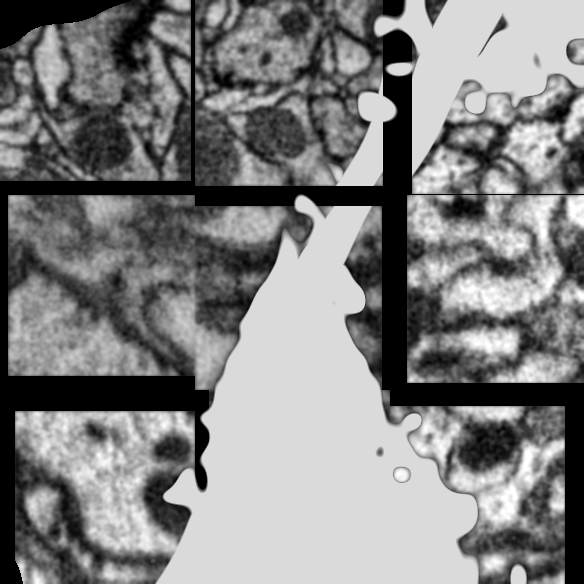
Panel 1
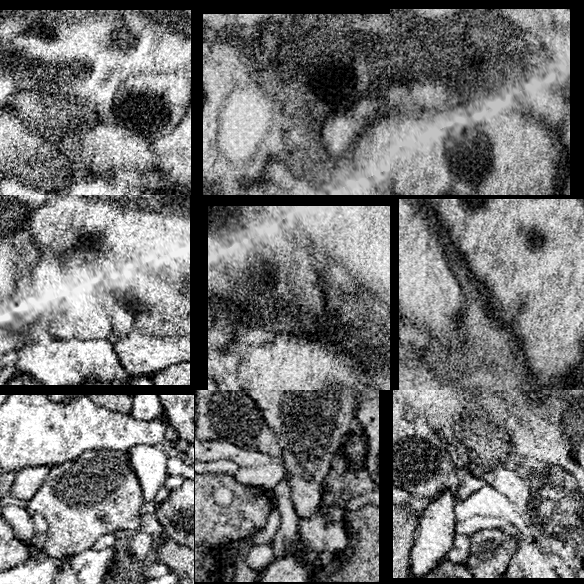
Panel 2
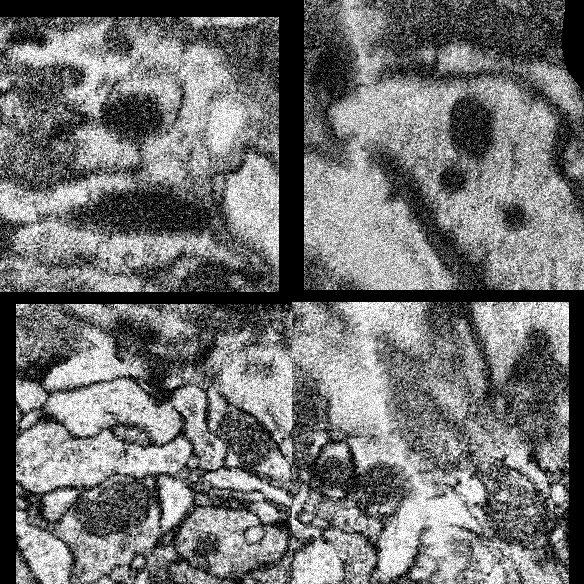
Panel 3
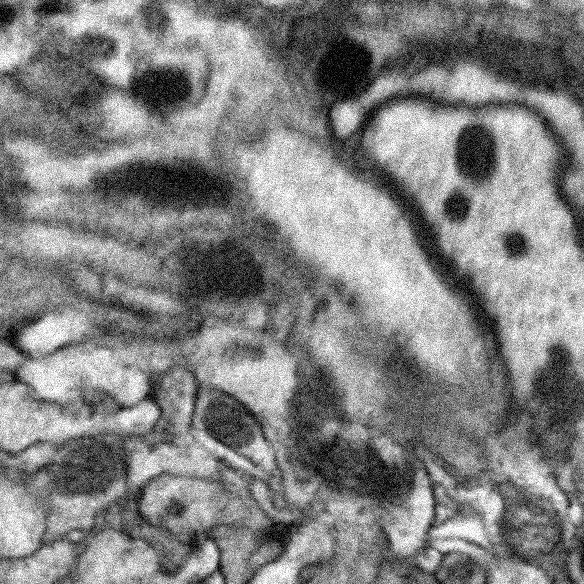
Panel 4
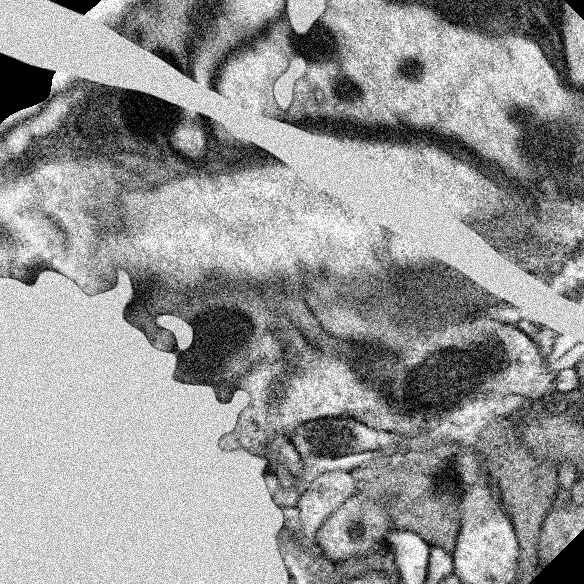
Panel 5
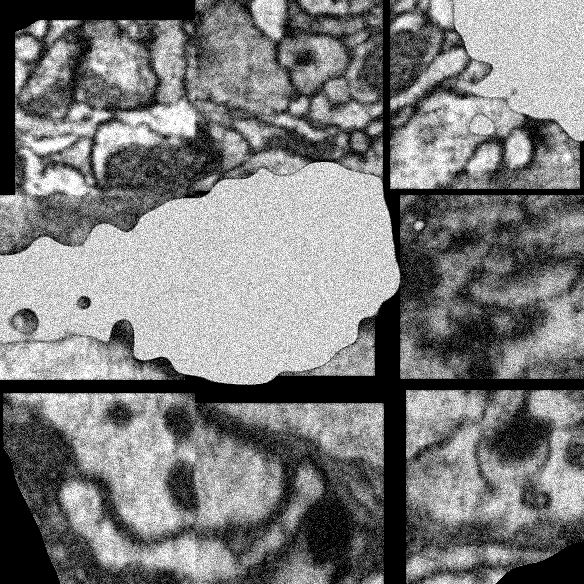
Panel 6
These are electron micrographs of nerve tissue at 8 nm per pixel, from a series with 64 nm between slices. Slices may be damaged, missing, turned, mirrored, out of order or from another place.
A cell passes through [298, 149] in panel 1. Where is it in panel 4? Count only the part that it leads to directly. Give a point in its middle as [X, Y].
[229, 421]

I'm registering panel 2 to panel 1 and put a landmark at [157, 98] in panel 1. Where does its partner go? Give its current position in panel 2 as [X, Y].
[338, 492]

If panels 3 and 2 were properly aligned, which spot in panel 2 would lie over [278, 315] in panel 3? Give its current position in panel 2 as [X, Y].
[292, 306]

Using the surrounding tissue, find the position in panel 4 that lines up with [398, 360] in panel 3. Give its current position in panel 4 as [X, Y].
[424, 374]

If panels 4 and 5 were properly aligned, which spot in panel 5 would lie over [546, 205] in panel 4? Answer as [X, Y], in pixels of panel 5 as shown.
[405, 20]

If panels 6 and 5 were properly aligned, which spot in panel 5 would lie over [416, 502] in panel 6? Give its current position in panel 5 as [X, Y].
[92, 160]

